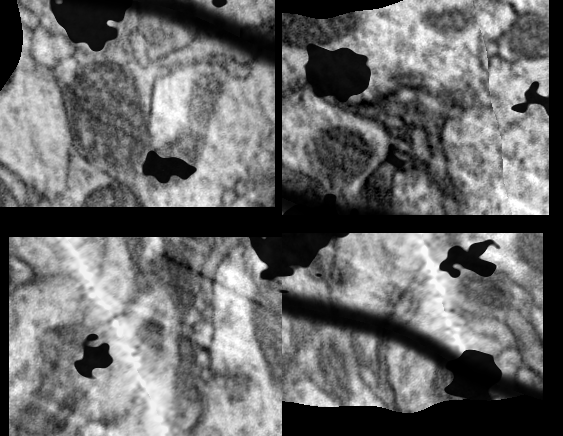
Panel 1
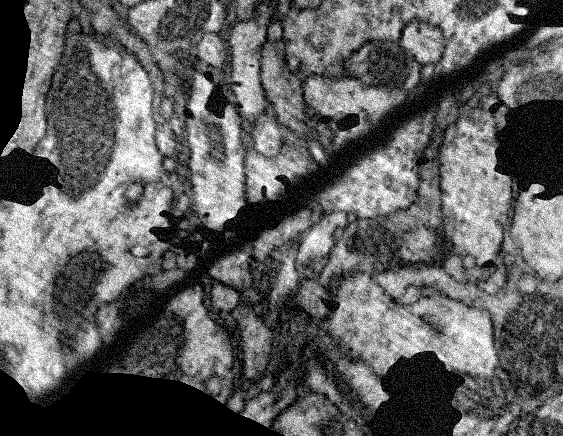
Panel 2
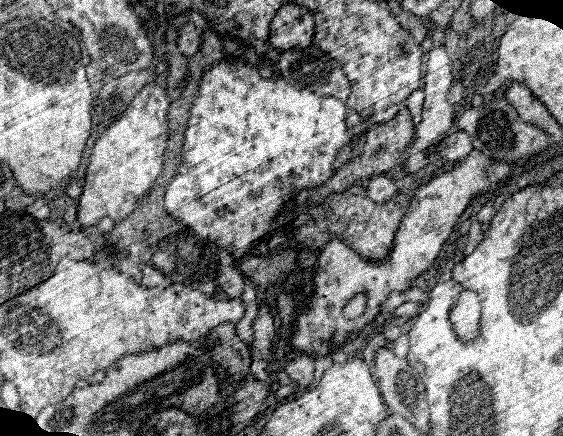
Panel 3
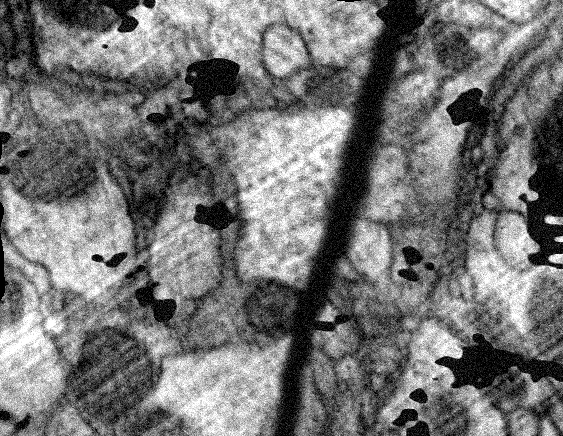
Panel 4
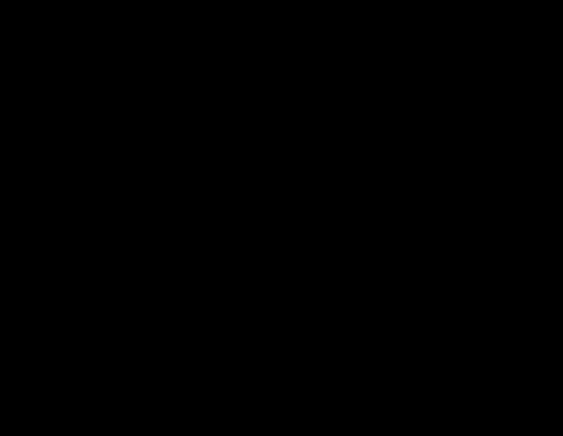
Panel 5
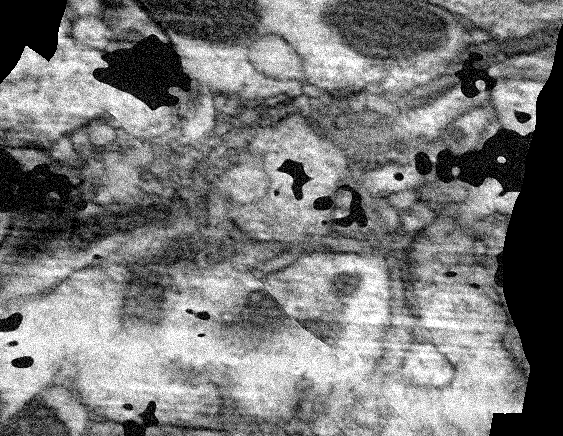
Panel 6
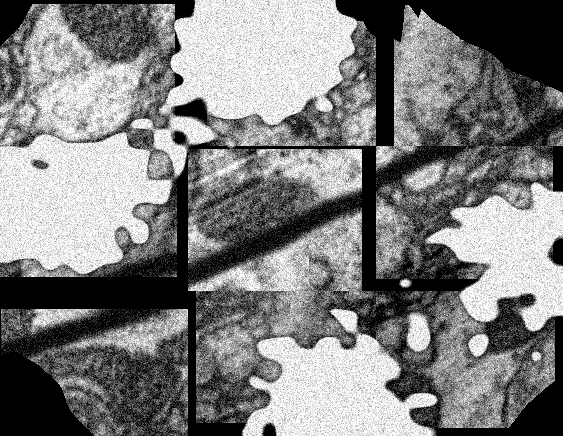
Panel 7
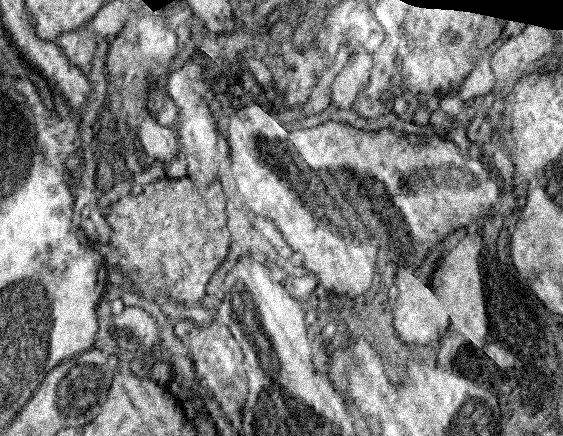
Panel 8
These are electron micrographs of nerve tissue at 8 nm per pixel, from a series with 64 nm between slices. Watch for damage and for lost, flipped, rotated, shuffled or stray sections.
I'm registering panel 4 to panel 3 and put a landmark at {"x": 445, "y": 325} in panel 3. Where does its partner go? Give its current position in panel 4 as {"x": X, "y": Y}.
{"x": 499, "y": 253}

